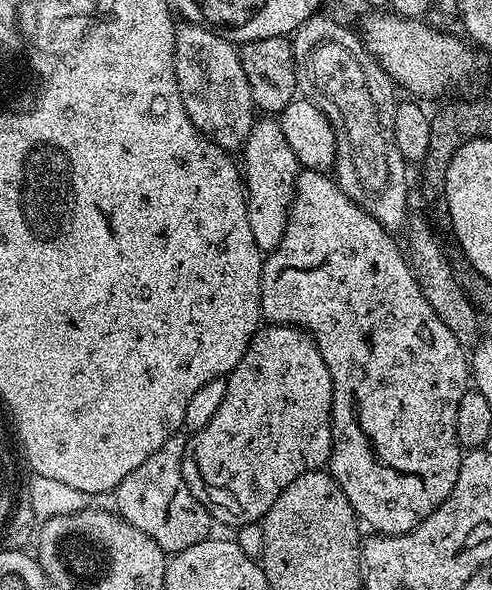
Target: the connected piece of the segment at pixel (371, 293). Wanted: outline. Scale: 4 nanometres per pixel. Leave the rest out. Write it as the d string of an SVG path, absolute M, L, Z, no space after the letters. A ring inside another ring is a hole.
M300 169L295 186L295 199L291 201L291 210L287 214L285 236L281 238L281 244L270 251L263 260L259 305L262 317L268 323L276 326L293 326L307 331L314 338L333 380L329 473L341 488L341 492L345 492L360 523L367 525L368 522L373 528L372 531L385 535L407 534L413 528L417 528L446 500L449 492L453 492L453 484L457 484L464 455L457 440L457 404L461 404L461 396L469 388L469 358L464 346L457 340L457 336L453 336L453 332L449 332L441 316L433 312L433 304L425 300L410 261L405 257L401 246L399 251L398 244L391 238L394 238L392 231L386 230L378 220L351 200L334 177L317 170Z

